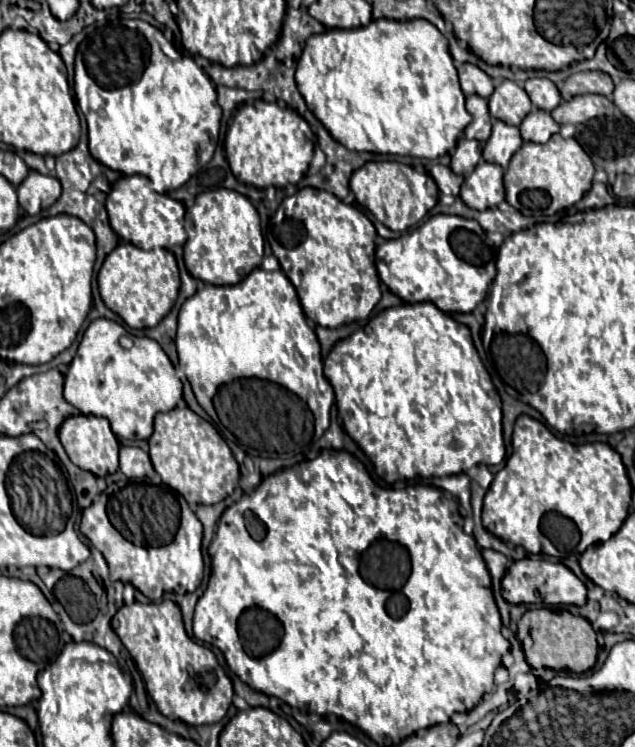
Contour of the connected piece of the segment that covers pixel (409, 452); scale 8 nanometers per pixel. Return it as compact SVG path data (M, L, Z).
M404 303L398 307L384 309L371 318L364 329L352 333L350 337L338 341L332 351L328 353L324 361L324 373L330 385L336 393L336 407L338 415L342 417L344 431L360 445L360 449L370 457L374 463L376 475L380 475L384 481L394 483L398 479L414 479L414 477L444 477L454 473L464 473L474 465L498 465L506 457L506 447L502 429L502 401L496 391L496 387L490 381L490 373L486 373L486 367L482 365L478 351L474 349L470 329L458 321L454 321L448 313L440 311L434 303Z

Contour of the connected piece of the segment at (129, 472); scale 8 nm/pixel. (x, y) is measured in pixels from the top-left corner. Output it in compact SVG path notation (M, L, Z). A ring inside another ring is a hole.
M122 447L120 449L120 471L126 477L140 479L140 477L152 477L154 467L146 451L140 447Z

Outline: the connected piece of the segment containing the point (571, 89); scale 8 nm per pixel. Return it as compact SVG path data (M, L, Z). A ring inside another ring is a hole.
M602 71L574 73L560 85L560 93L562 93L564 101L568 101L570 97L576 97L576 95L584 95L584 93L598 93L598 95L610 97L612 91L614 91L614 83L612 83L610 75L606 75Z

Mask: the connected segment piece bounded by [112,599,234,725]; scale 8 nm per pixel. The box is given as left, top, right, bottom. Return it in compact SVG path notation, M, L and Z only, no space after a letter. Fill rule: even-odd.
M174 601L162 603L132 603L118 609L112 617L112 629L128 649L144 677L150 699L158 711L166 717L176 717L188 725L218 723L232 704L234 689L225 670L219 665L216 655L208 647L186 635L180 609ZM198 669L213 669L216 683L204 695L196 681Z

